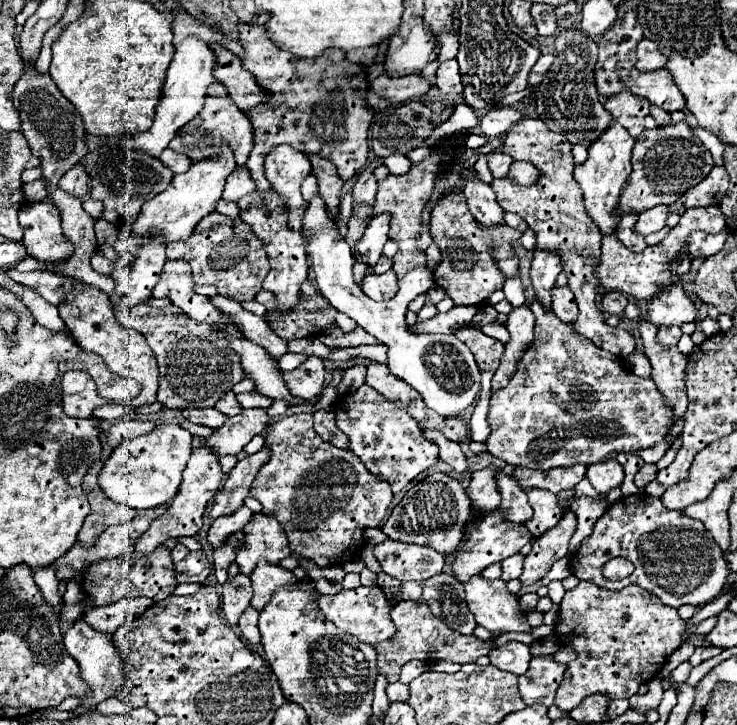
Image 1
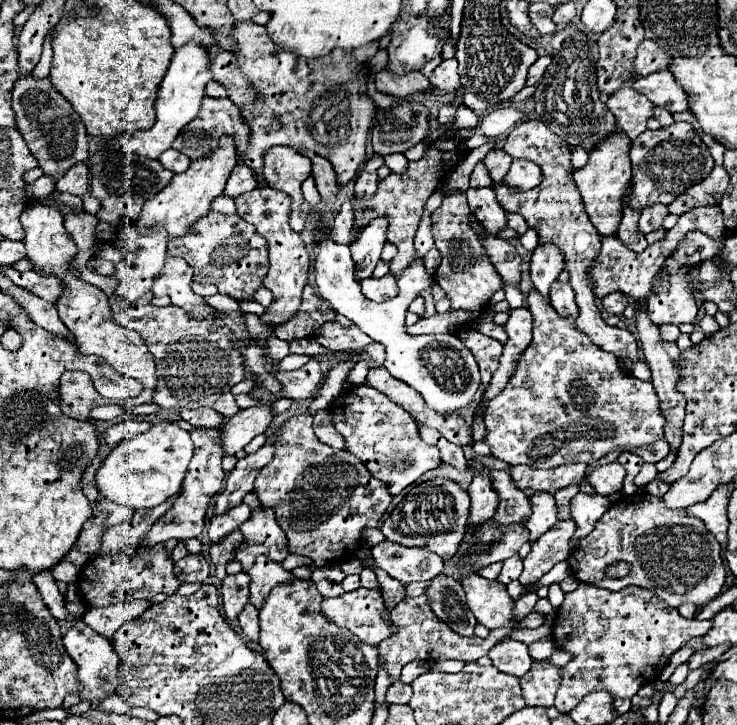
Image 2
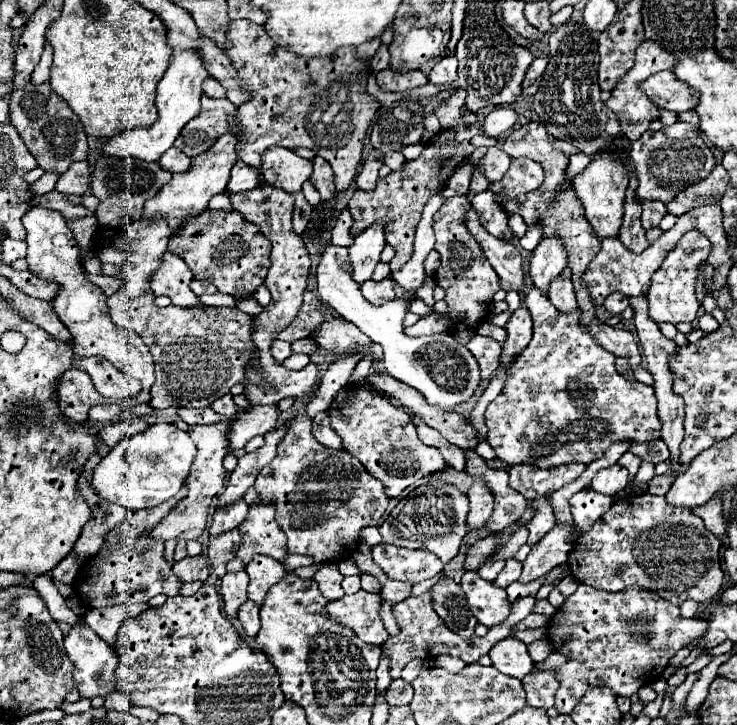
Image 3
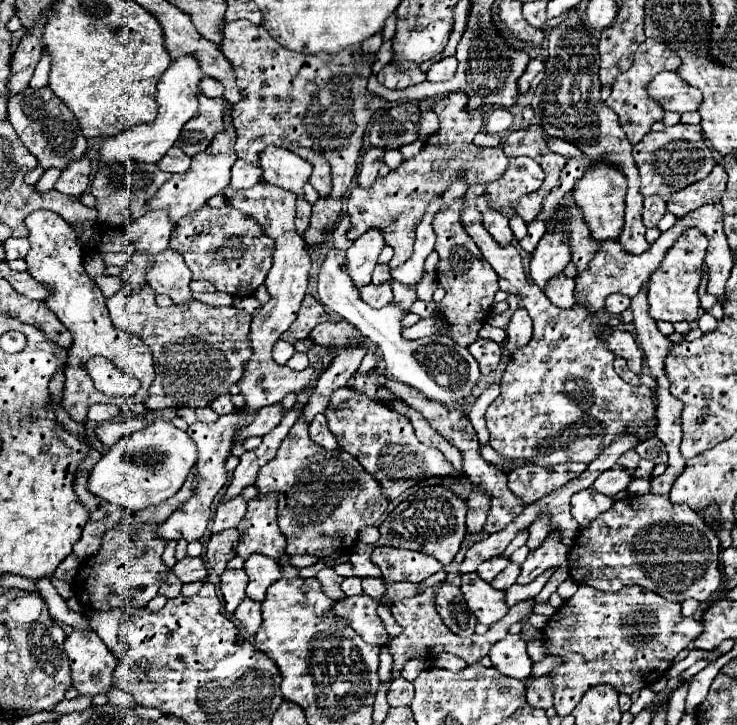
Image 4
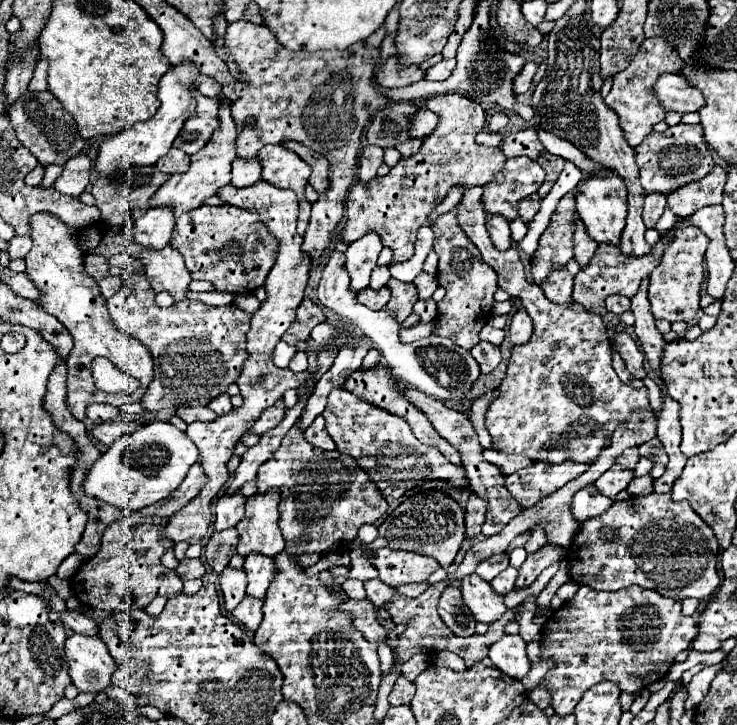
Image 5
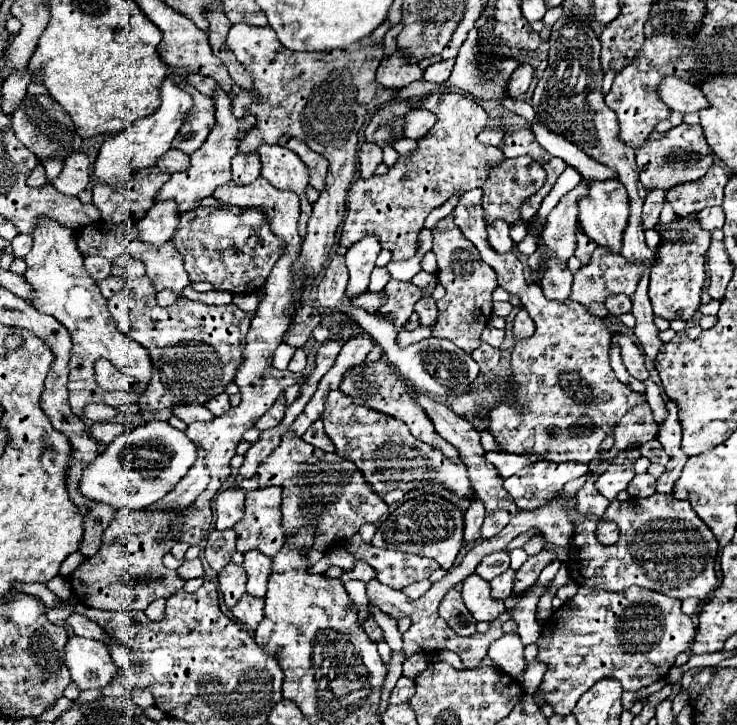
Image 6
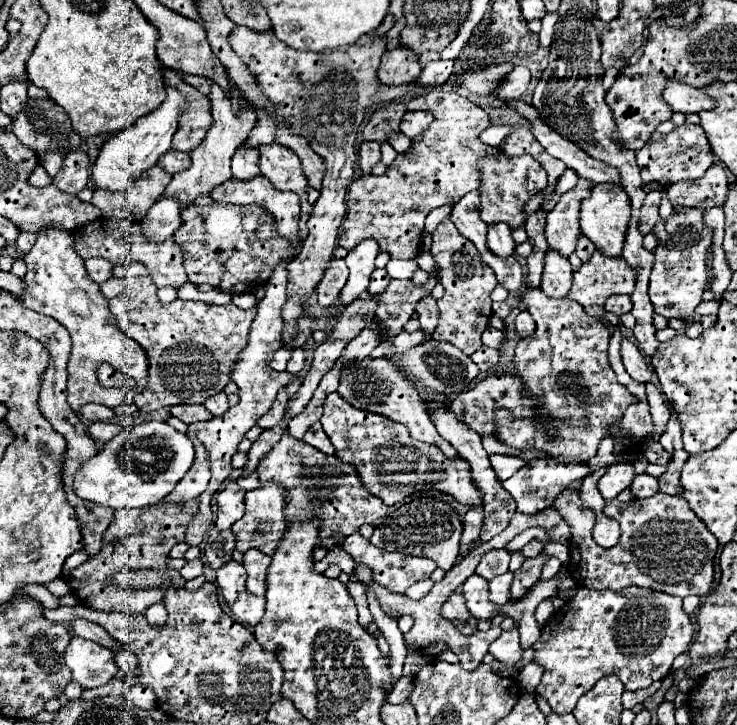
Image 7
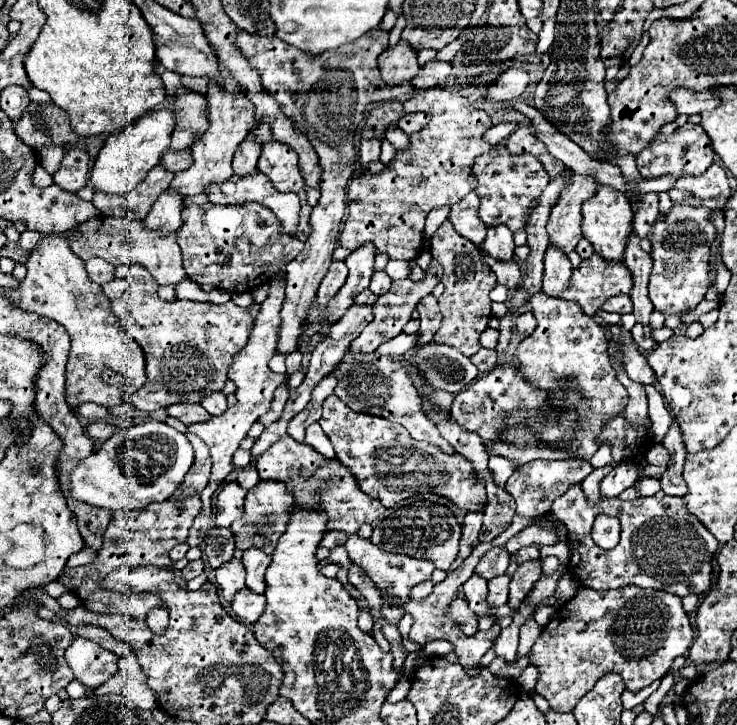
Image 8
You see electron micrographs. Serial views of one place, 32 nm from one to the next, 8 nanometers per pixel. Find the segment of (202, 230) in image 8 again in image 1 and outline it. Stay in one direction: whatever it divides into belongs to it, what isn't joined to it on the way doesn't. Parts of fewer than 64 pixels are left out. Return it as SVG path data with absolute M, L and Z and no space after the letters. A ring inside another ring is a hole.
M210 212L196 224L192 236L180 242L166 244L166 256L170 260L182 258L192 266L192 276L196 284L214 284L218 294L228 296L236 302L254 300L256 292L262 288L262 280L268 274L268 256L264 242L254 236L252 226L244 224L240 218L228 218L218 212Z

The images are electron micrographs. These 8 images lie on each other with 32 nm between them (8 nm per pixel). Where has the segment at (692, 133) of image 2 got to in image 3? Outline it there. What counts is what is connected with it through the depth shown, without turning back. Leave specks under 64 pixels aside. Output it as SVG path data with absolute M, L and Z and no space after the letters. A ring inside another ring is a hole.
M676 122L660 132L644 132L644 136L632 144L632 162L636 164L636 174L640 180L640 200L664 200L664 204L674 200L674 196L690 184L704 180L716 166L714 154L704 142L700 128L686 122Z

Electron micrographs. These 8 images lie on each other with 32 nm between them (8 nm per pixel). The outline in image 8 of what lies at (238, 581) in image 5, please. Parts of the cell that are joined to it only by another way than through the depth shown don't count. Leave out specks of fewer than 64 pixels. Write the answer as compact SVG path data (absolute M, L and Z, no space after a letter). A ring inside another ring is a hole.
M232 558L230 562L222 564L218 570L216 570L216 584L220 586L222 590L222 596L232 602L232 596L244 588L244 566L240 560Z

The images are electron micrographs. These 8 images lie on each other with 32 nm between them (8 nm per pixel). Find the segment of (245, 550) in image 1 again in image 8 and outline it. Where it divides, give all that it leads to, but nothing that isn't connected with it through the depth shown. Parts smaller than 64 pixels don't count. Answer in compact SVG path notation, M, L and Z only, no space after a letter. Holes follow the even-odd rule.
M260 480L258 486L248 490L242 518L234 520L234 524L230 526L234 540L236 540L236 548L248 550L248 548L256 546L256 548L262 548L264 552L272 554L280 536L286 532L286 524L290 518L290 506L294 504L292 500L294 500L292 492L286 488L286 484L276 482L276 480Z

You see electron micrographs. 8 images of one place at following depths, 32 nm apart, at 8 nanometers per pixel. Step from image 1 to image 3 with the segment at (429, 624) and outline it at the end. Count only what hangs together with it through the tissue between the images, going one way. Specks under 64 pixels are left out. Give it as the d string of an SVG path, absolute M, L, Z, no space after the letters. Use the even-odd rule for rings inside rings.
M432 590L424 592L422 596L410 596L406 600L402 600L400 604L396 604L392 608L392 614L398 622L398 626L402 628L402 632L398 636L392 636L386 640L386 644L382 646L382 652L390 658L390 676L392 678L400 678L400 672L402 668L406 666L406 662L414 660L414 658L430 658L430 656L440 656L440 654L450 654L450 656L456 656L456 658L462 658L466 664L474 664L478 662L484 654L490 652L490 648L504 640L508 634L510 634L510 628L512 624L518 624L522 622L534 608L536 604L536 598L534 596L526 596L522 600L518 600L516 604L512 604L512 610L510 610L510 616L502 622L502 624L496 624L488 630L486 636L470 636L468 640L466 638L460 638L456 636L456 632L452 632L442 620L440 616L434 612L432 608Z

